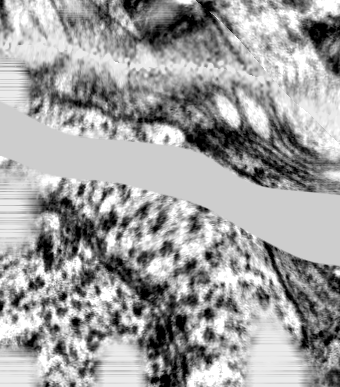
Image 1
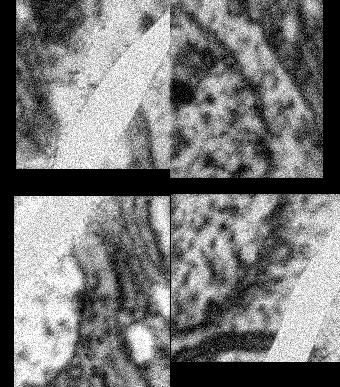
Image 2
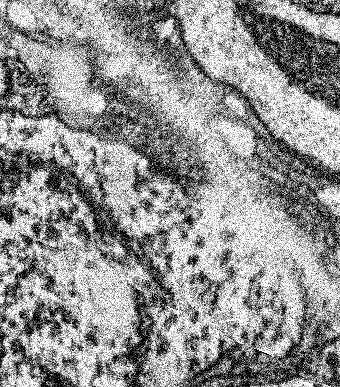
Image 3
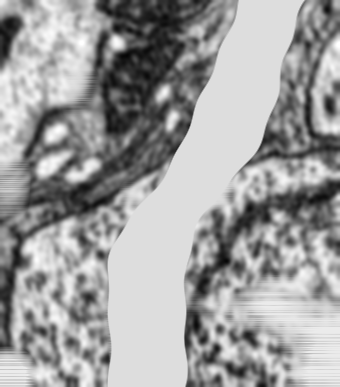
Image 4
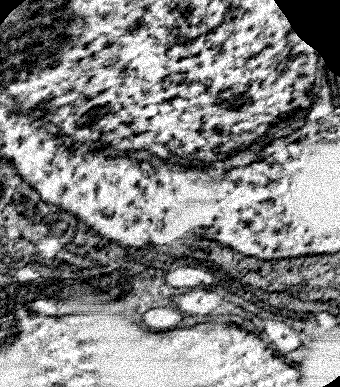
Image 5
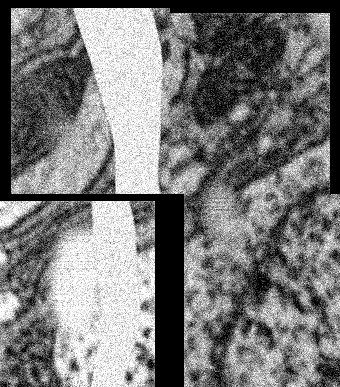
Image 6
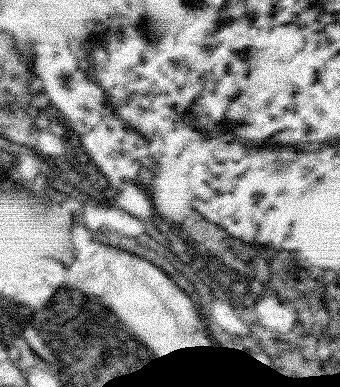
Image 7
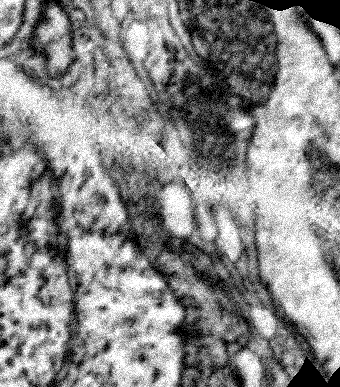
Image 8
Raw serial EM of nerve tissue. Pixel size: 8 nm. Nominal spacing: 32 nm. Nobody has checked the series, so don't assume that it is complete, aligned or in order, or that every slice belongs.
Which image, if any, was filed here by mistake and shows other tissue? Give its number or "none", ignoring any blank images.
none

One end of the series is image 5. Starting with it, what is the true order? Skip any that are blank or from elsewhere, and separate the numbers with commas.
5, 1, 4, 3, 8, 2, 7, 6

